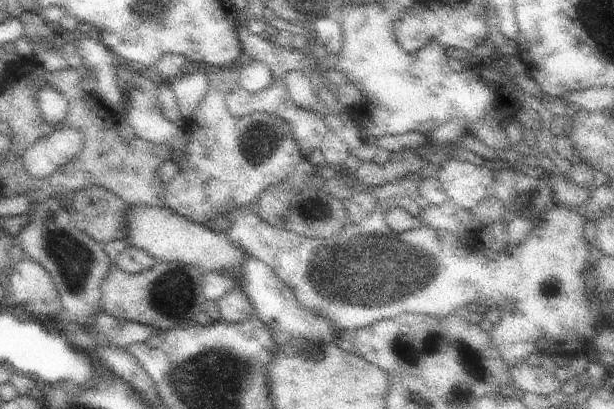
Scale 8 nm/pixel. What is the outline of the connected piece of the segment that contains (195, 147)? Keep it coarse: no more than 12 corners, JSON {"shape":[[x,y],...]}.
{"shape":[[238,65],[208,73],[182,121],[186,159],[164,187],[206,225],[256,203],[302,161],[276,115],[234,119]]}

